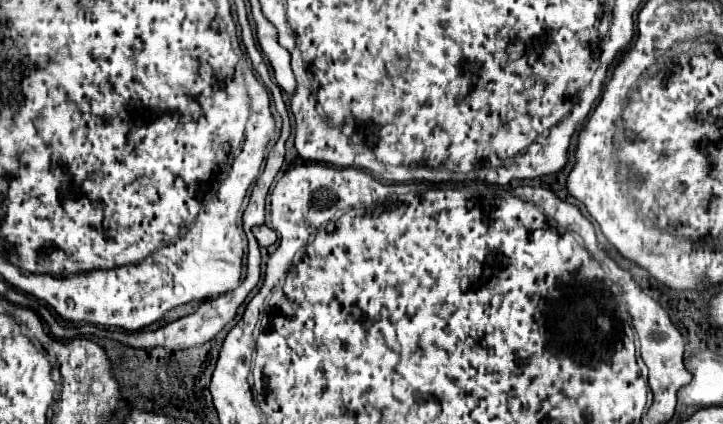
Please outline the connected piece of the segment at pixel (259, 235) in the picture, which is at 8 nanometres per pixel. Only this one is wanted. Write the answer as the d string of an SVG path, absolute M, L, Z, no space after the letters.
M266 224L254 228L254 236L256 236L256 240L258 240L260 246L270 246L270 244L276 242L276 234Z

